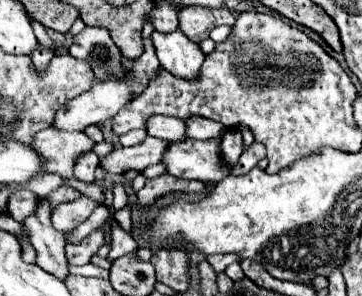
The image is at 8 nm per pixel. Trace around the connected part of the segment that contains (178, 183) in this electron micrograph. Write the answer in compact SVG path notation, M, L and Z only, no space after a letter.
M162 174L158 178L146 180L146 186L138 192L138 204L142 208L152 206L160 196L172 194L172 192L204 192L206 184L200 180L184 180L174 178L170 174Z

